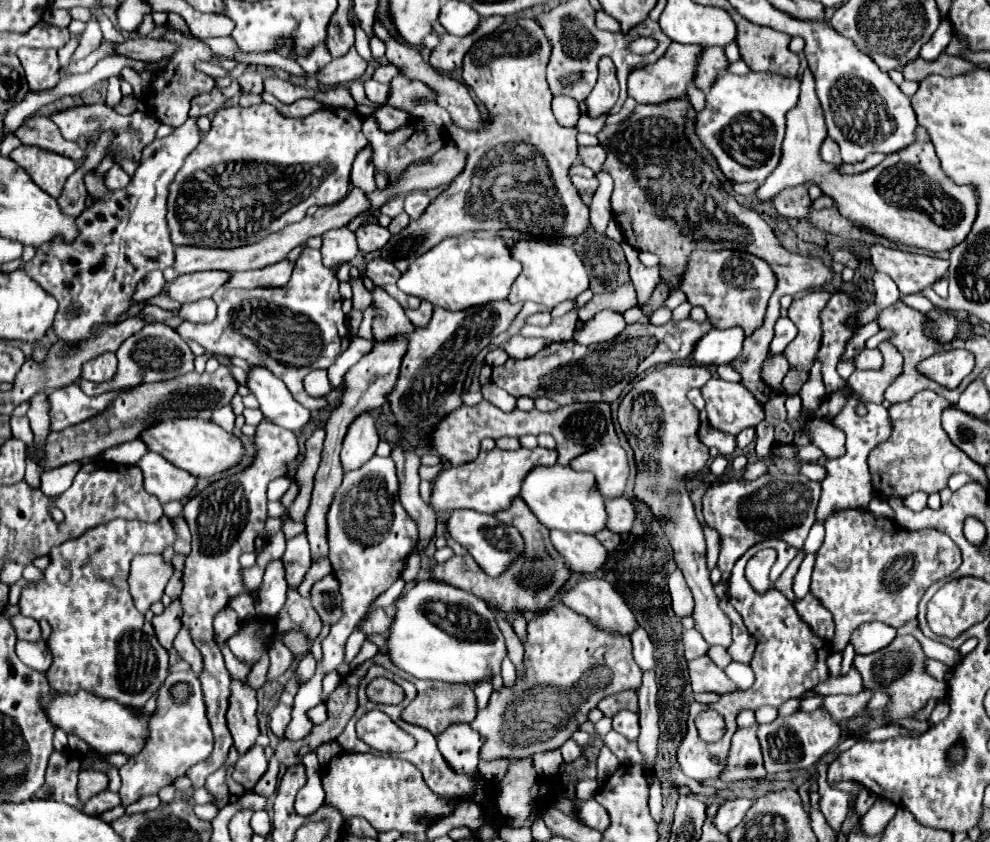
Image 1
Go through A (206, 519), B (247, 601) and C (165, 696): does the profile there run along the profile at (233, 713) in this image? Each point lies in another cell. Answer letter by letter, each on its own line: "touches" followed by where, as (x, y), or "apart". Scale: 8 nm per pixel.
A: touches (226, 712)
B: apart
C: apart

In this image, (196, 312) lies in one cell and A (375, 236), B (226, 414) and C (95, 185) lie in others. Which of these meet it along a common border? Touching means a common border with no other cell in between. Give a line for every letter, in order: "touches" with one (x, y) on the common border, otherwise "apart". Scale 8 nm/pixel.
A: apart
B: apart
C: apart

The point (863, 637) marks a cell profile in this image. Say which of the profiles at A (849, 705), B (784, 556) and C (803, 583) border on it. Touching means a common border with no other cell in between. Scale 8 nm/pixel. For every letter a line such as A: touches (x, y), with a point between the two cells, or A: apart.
A: apart
B: apart
C: apart

